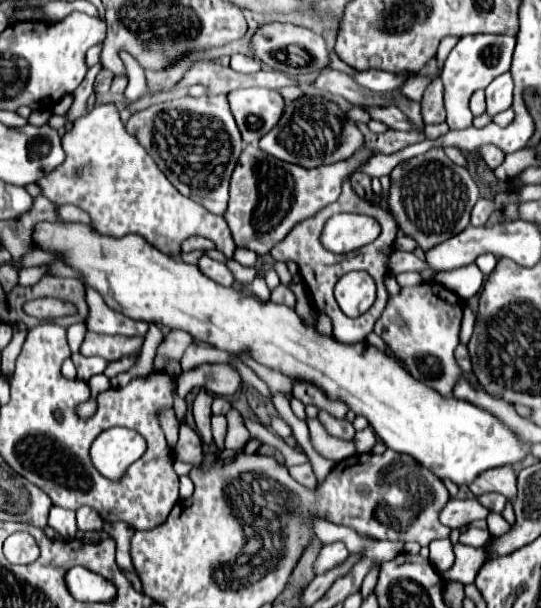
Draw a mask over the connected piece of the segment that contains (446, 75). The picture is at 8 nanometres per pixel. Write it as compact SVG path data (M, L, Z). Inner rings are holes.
M475 34L475 36L463 36L457 46L451 50L447 60L443 62L441 80L445 88L445 110L449 114L449 128L461 130L471 126L473 114L469 110L469 98L475 90L487 88L487 84L509 70L511 58L515 50L515 38L513 36L495 36L495 34Z

